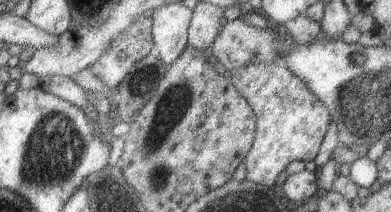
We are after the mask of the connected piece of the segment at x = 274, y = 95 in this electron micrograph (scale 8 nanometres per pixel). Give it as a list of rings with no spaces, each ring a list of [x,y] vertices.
[[[257,62],[236,68],[231,72],[230,81],[247,99],[256,115],[255,140],[244,160],[247,180],[273,187],[277,176],[293,160],[305,163],[315,160],[327,134],[331,115],[301,78],[282,64]]]

